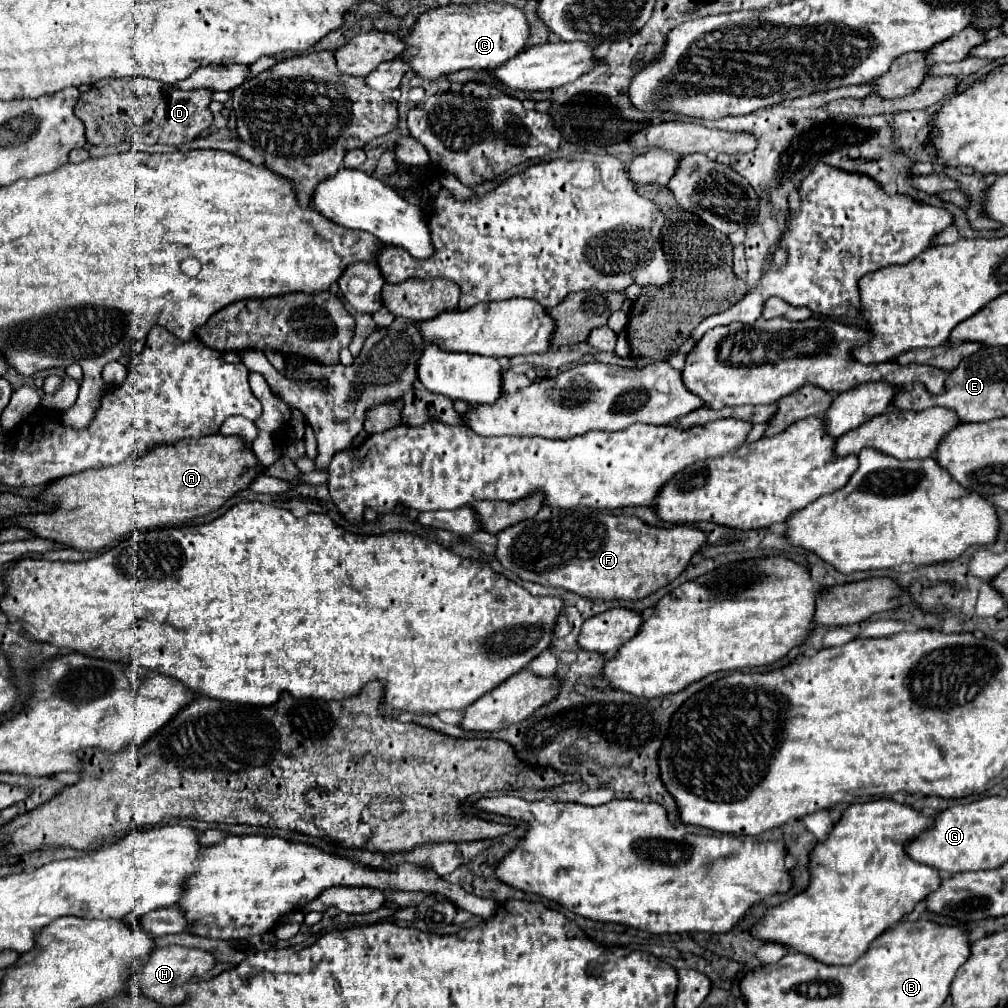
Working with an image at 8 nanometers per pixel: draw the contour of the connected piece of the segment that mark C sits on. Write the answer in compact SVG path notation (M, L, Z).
M473 2L473 4L447 4L447 6L437 6L429 8L419 18L415 24L409 28L407 36L403 36L405 50L399 54L401 62L411 68L413 74L425 78L425 80L437 80L441 76L449 76L459 70L485 70L485 68L495 68L503 64L503 60L509 60L515 56L527 42L529 36L529 26L525 20L525 14L503 2Z

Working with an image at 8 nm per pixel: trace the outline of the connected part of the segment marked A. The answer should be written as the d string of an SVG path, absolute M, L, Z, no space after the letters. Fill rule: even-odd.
M213 434L213 436L195 438L195 440L183 438L173 444L159 444L157 448L151 448L143 456L129 456L121 464L105 466L105 468L87 468L83 472L51 482L37 498L41 502L55 504L55 508L39 516L21 516L13 520L13 524L29 530L39 538L53 540L73 550L97 552L107 544L111 544L113 540L125 536L127 532L155 528L155 526L175 526L195 516L205 516L211 510L217 510L235 492L245 490L259 472L263 472L263 466L259 466L253 450L243 448L241 440L235 436Z

